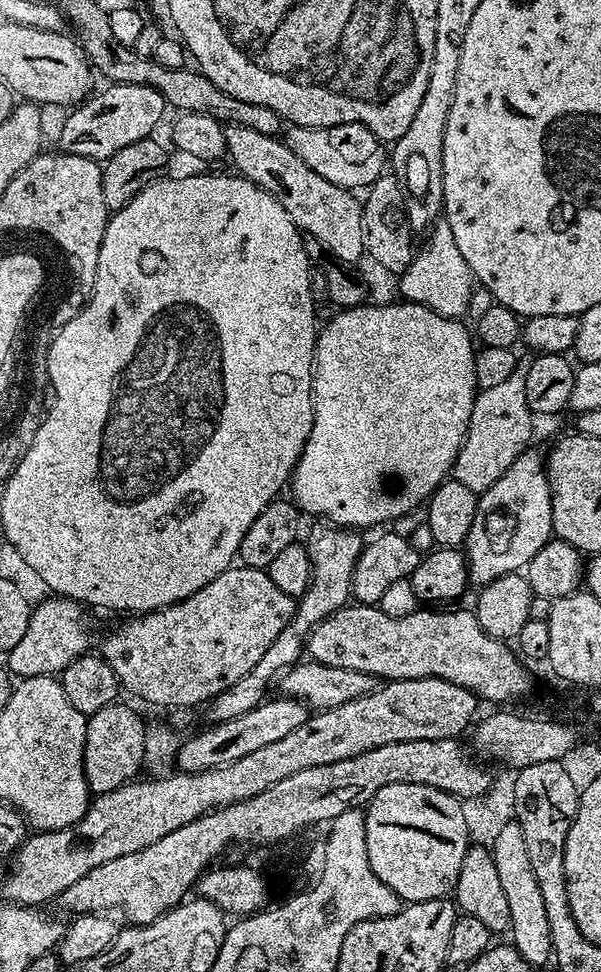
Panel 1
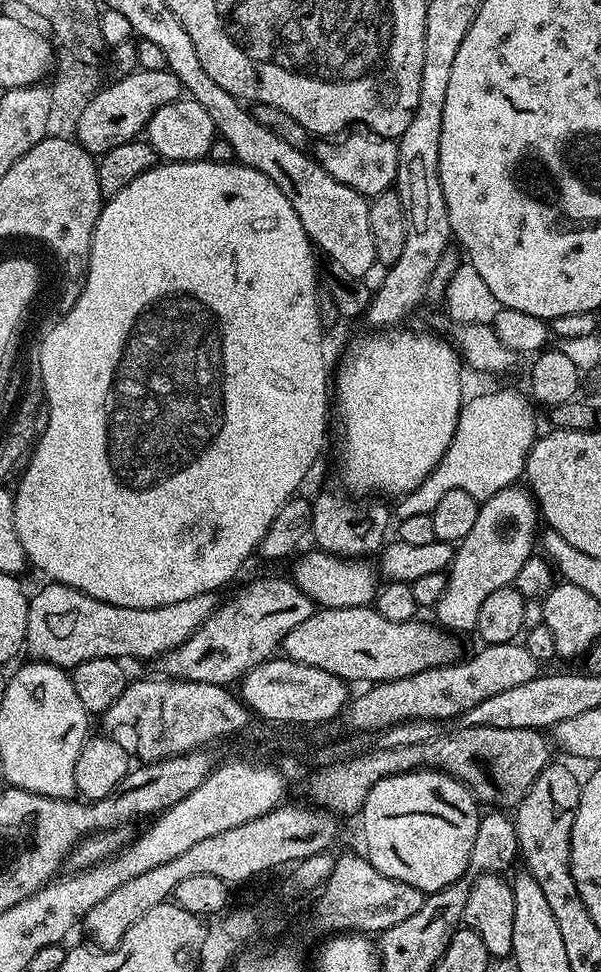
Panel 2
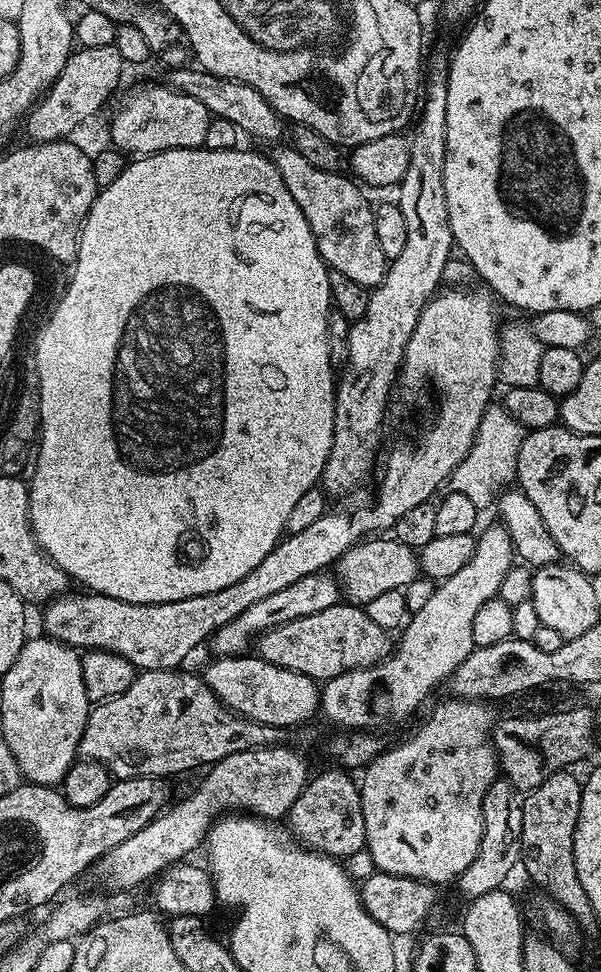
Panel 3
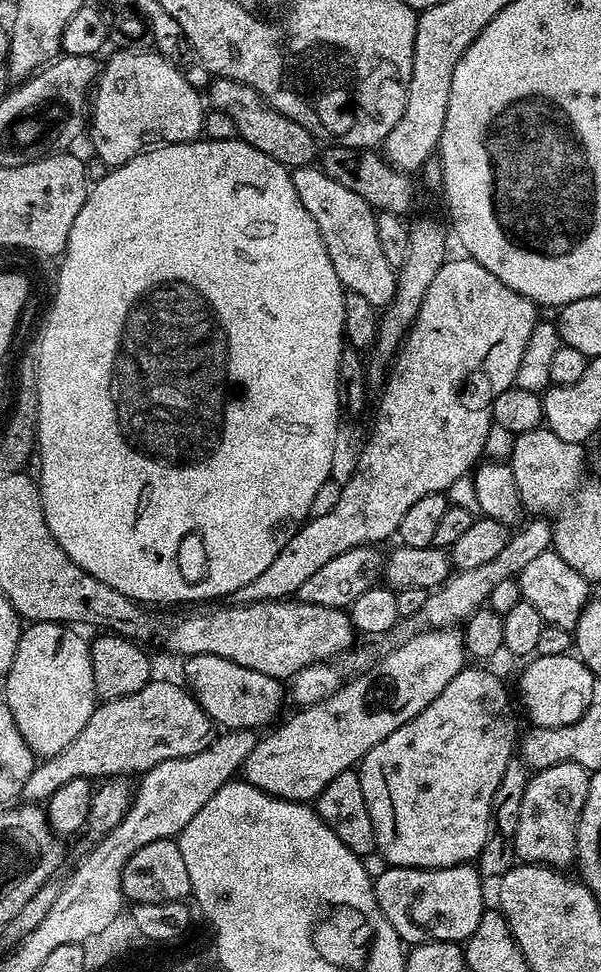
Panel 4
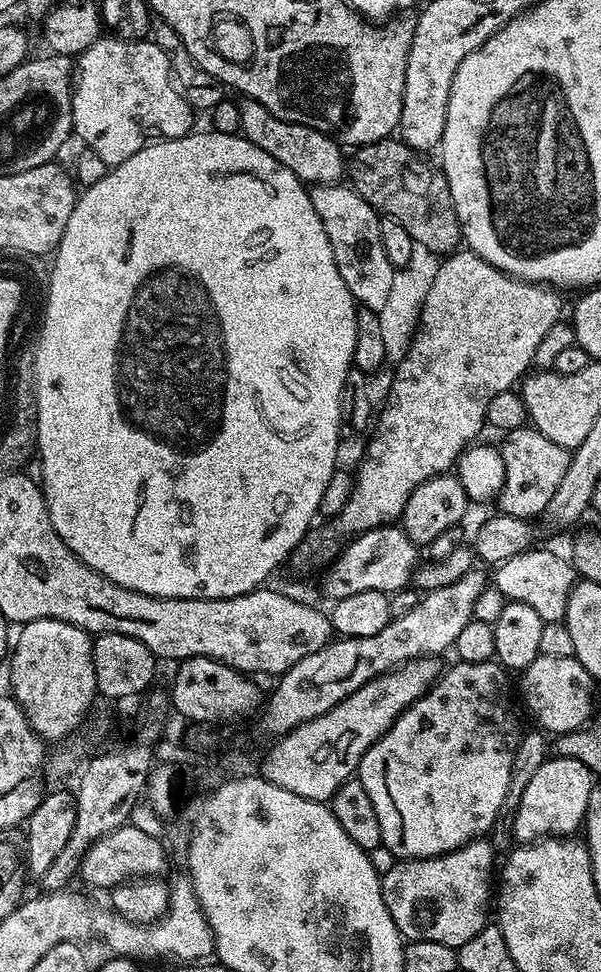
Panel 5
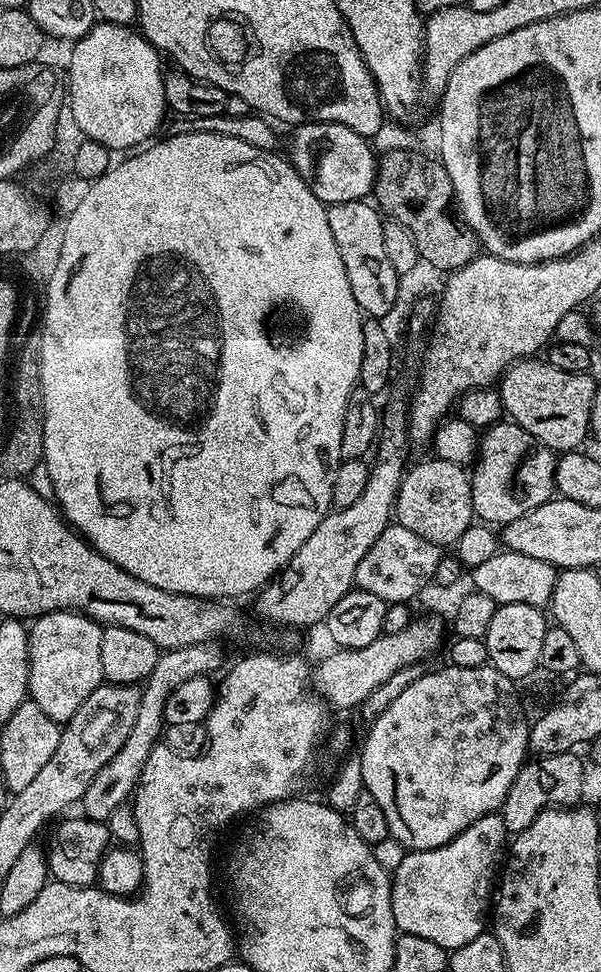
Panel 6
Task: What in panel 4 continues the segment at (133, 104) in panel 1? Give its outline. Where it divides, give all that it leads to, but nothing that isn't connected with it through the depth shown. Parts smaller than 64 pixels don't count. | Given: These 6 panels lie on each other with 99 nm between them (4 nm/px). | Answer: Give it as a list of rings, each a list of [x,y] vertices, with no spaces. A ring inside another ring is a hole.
[[[215,77],[209,83],[206,96],[211,107],[213,105],[232,120],[239,139],[254,146],[262,153],[269,154],[284,167],[290,170],[309,167],[317,159],[318,142],[312,132],[306,130],[305,127],[298,126],[280,111],[274,110],[252,86],[238,82],[236,79]]]

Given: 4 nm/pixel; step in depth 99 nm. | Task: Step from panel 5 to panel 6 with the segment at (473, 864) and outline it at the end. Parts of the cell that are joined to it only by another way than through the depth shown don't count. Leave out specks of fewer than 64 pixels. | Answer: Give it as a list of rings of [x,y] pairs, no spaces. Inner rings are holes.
[[[500,814],[478,818],[462,834],[458,834],[448,844],[438,846],[434,850],[421,852],[409,851],[402,858],[401,865],[391,873],[392,909],[397,929],[403,934],[414,934],[418,938],[426,938],[430,942],[438,942],[438,946],[449,950],[458,946],[466,946],[478,934],[486,931],[484,915],[489,915],[490,905],[494,900],[494,885],[498,880],[500,847],[507,845],[510,833]]]

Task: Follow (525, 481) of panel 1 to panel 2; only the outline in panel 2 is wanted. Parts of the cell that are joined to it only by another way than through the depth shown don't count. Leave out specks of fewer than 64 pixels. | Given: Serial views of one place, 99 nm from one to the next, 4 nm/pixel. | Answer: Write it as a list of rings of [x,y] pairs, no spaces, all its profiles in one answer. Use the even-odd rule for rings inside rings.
[[[524,486],[504,488],[481,503],[478,519],[470,534],[455,545],[452,562],[446,572],[446,594],[442,594],[434,609],[435,623],[441,629],[452,634],[475,633],[482,602],[486,602],[494,590],[509,587],[515,581],[518,570],[522,570],[533,556],[538,544],[536,520],[538,524],[538,505],[531,491]]]

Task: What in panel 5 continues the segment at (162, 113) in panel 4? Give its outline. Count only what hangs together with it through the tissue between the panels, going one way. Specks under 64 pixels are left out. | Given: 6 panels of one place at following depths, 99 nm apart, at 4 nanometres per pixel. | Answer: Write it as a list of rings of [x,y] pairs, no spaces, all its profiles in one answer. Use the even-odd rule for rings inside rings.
[[[101,38],[78,57],[78,71],[72,89],[72,131],[81,137],[86,148],[92,148],[105,166],[126,162],[138,150],[158,140],[182,138],[193,131],[194,109],[180,97],[172,79],[168,53],[151,39],[108,40]]]

